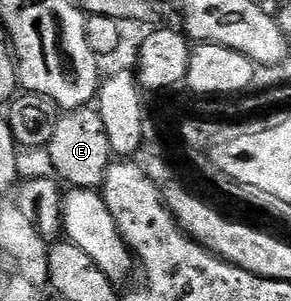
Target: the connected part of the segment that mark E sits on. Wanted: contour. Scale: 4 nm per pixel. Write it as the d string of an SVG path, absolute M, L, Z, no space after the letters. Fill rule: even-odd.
M86 106L69 110L59 116L56 131L47 145L55 176L68 183L67 186L77 189L101 188L106 172L112 161L110 144L104 131L103 120L95 108Z

